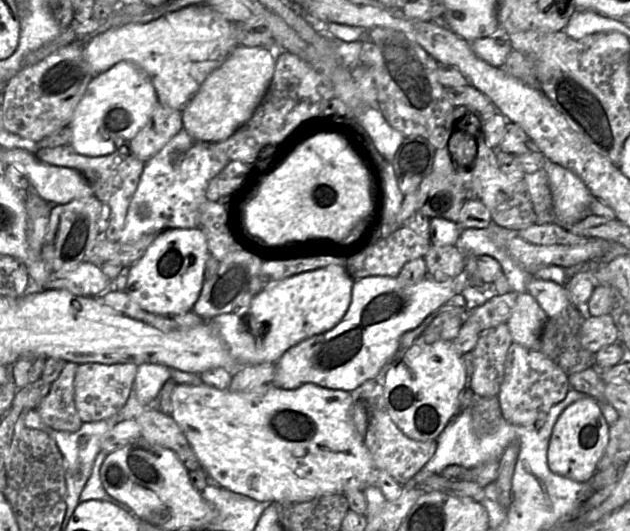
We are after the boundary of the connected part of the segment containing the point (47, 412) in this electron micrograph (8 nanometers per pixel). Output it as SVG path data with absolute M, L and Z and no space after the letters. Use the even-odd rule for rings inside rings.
M67 362L36 409L43 422L58 431L76 432L83 424L74 402L74 378L78 365Z

